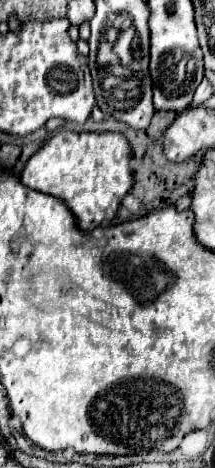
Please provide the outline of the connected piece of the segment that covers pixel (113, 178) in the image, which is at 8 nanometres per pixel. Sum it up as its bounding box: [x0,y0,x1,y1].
[21,132,135,232]

